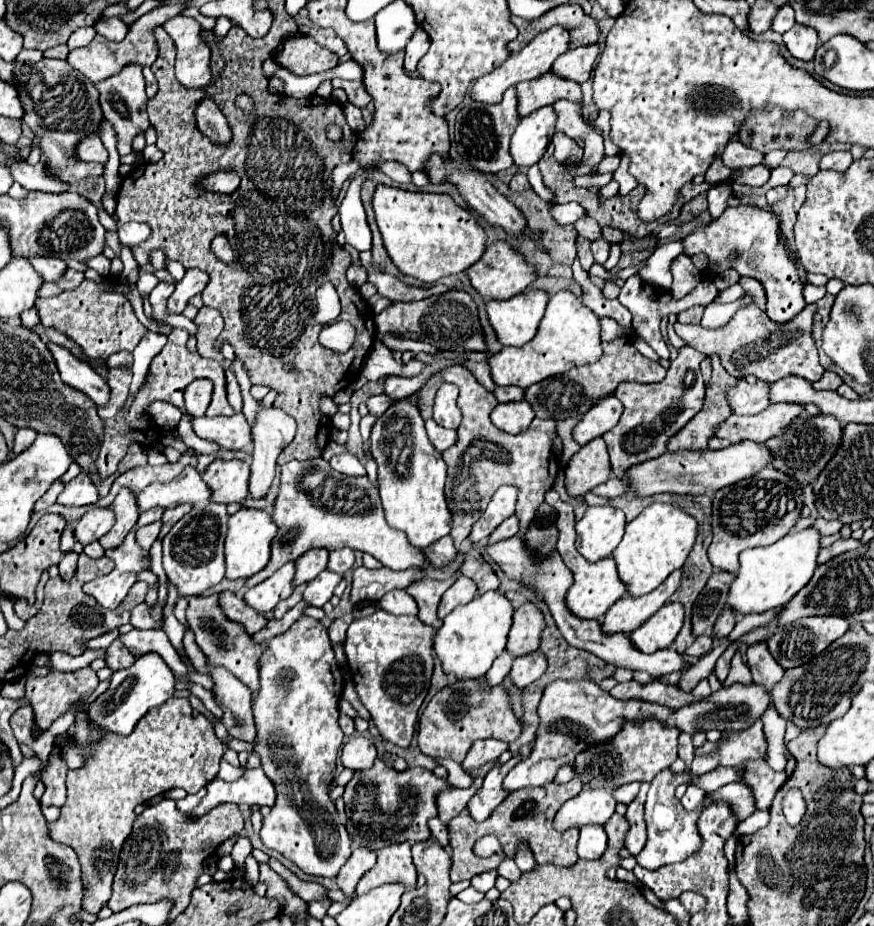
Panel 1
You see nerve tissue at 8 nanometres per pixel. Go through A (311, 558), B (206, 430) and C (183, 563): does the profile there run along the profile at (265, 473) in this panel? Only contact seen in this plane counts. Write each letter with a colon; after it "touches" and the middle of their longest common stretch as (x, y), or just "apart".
A: apart
B: touches (252, 436)
C: apart

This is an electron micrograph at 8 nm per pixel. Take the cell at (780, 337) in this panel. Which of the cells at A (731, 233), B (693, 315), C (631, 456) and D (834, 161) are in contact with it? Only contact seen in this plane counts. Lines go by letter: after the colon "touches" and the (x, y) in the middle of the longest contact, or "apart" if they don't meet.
A: touches (786, 321)
B: touches (688, 323)
C: touches (696, 349)
D: apart

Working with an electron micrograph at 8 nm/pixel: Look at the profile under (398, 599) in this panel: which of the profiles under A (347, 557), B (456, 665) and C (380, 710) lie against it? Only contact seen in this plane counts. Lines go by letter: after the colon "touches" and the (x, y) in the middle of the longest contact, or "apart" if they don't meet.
A: apart
B: apart
C: touches (396, 613)

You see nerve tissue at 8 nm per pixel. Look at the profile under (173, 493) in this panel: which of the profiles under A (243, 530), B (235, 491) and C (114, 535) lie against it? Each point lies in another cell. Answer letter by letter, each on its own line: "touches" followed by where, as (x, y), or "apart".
A: apart
B: touches (207, 485)
C: touches (137, 502)

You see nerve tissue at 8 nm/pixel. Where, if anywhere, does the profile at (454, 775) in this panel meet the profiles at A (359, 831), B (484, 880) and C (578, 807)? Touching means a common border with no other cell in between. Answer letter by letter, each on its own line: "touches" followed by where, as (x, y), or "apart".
A: touches (449, 783)
B: apart
C: apart

